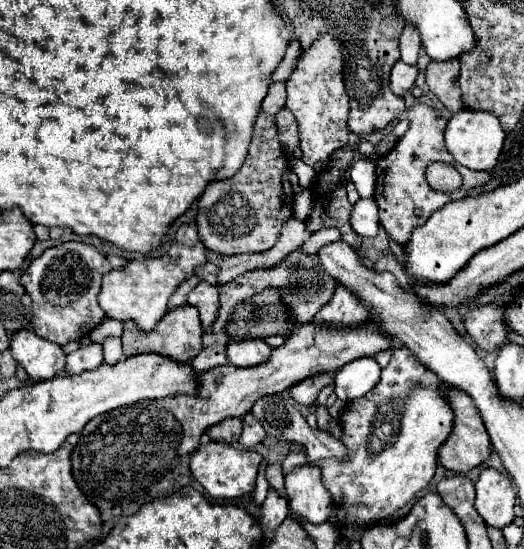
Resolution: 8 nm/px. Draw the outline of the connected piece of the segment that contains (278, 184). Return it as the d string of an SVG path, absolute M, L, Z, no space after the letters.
M261 112L243 168L233 178L211 182L199 198L195 222L203 246L221 256L271 250L281 234L281 226L293 216L295 196L289 172L291 164L279 142L275 114Z

